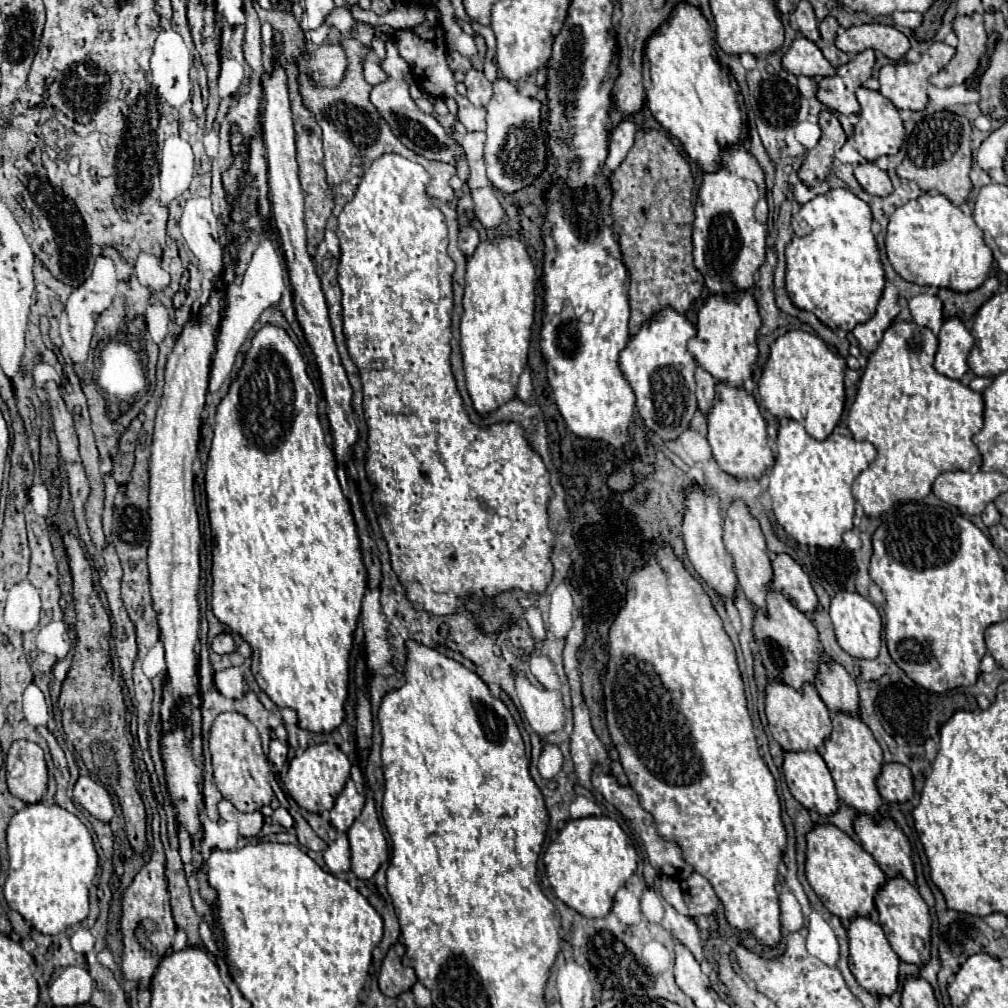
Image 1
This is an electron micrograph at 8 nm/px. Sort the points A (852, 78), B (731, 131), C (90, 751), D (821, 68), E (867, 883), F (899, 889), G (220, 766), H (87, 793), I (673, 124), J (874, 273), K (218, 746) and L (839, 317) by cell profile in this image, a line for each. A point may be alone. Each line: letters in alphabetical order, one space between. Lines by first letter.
A
B I
C
D
E
F
G K
H
J L

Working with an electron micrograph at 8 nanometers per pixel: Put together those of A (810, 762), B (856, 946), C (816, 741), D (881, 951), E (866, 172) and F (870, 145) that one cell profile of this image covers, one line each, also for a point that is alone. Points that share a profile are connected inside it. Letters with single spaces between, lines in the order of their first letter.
A
B D
C
E
F

